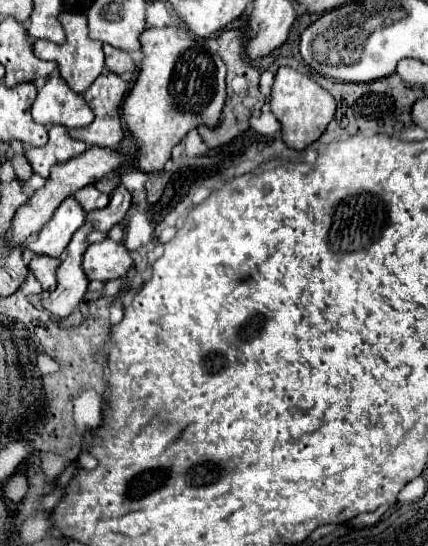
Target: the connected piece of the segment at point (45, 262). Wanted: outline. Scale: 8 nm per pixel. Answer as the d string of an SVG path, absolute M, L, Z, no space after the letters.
M35 254L33 256L29 268L35 274L35 278L41 282L43 290L51 292L55 288L55 284L57 284L55 272L57 272L59 264L61 264L59 258L51 258L51 256L45 256L45 254Z

